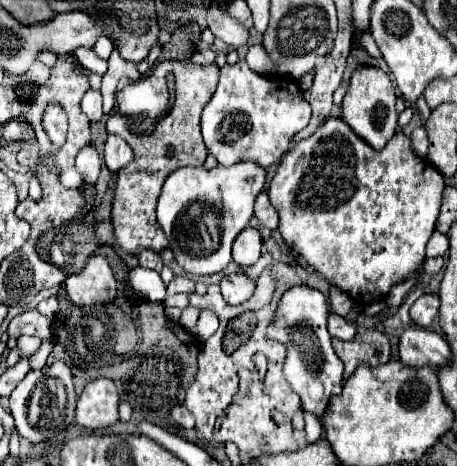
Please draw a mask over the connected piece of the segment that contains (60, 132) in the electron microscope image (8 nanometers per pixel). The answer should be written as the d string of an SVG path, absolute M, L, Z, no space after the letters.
M50 104L46 114L44 114L42 124L44 124L44 130L48 132L54 148L58 148L64 142L68 129L67 116L64 114L64 110L56 104Z

